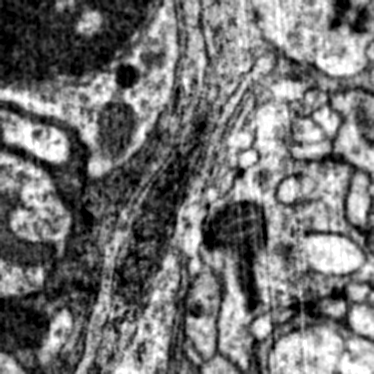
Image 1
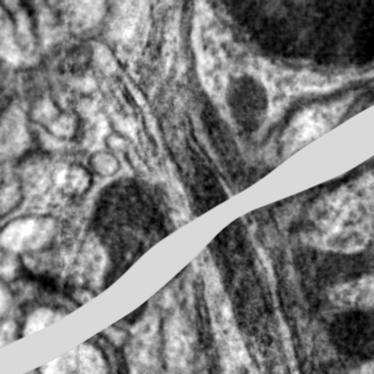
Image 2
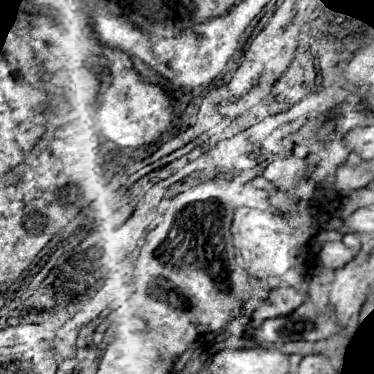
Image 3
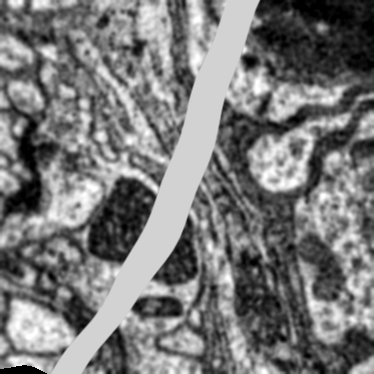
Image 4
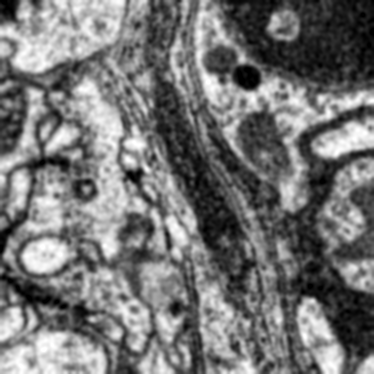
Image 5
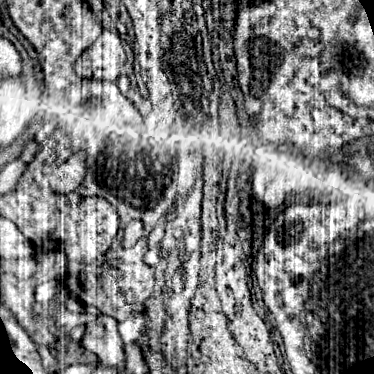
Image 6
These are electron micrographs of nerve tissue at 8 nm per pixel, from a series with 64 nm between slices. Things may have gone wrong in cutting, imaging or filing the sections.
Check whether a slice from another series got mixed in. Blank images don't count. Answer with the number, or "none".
none

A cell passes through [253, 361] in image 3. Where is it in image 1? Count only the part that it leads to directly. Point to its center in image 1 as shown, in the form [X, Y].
[306, 357]

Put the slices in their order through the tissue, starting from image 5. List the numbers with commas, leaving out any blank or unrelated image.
5, 1, 2, 6, 4, 3

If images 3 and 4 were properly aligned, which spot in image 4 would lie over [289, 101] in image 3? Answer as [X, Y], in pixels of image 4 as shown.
[114, 62]

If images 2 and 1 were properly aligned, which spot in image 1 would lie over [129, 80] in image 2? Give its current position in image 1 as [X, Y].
[239, 90]

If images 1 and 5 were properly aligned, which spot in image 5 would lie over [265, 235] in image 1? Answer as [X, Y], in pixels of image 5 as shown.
[108, 235]

